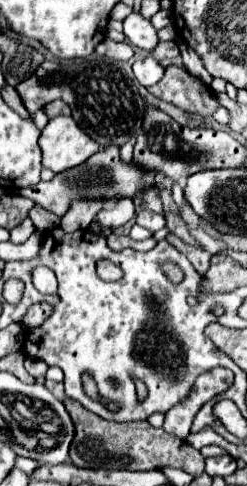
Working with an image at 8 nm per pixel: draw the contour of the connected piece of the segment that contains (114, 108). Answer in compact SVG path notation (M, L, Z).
M89 56L83 60L55 60L47 58L33 76L29 76L25 82L21 82L17 88L17 94L21 96L25 108L29 114L35 114L45 104L61 98L65 100L71 110L75 122L83 128L85 134L89 134L101 148L105 146L123 146L131 138L135 138L141 132L143 114L145 114L145 102L139 94L135 80L127 74L123 62L111 62L103 56Z

